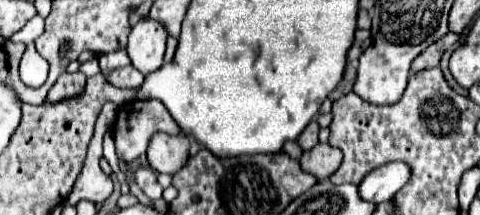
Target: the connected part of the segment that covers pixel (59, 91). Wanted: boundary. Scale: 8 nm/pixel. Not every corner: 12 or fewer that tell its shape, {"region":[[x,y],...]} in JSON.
{"region":[[62,73],[50,89],[48,101],[80,97],[84,73]]}

